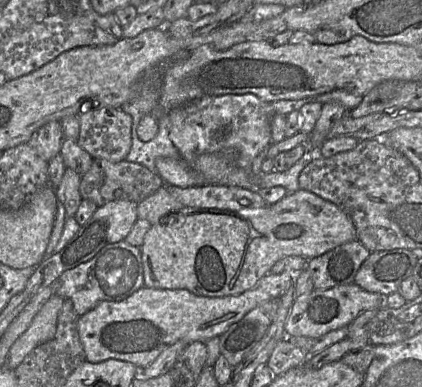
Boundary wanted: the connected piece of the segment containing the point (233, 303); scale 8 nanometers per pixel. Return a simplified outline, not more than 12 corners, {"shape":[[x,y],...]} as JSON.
{"shape":[[297,274],[223,297],[143,286],[79,316],[86,360],[149,366],[220,337]]}

